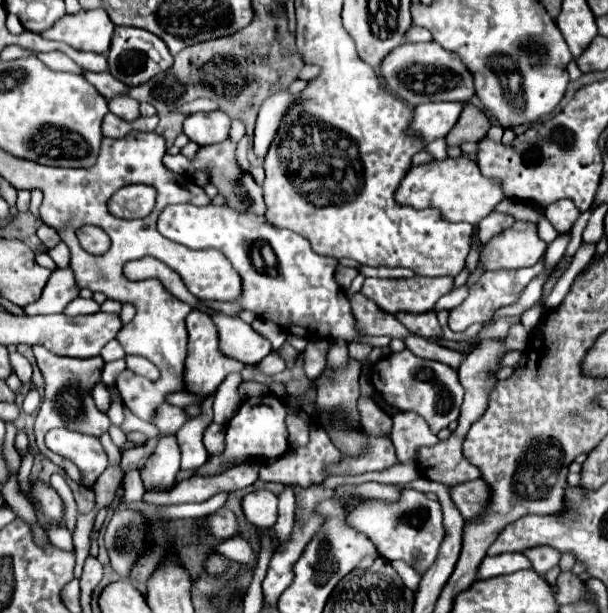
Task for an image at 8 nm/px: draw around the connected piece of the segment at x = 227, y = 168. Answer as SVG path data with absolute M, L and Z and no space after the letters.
M229 137L229 139L225 139L225 143L215 143L215 145L209 145L209 147L199 147L199 151L195 153L195 159L187 159L187 157L183 157L179 153L179 155L165 155L163 163L171 171L185 173L185 175L193 175L197 171L207 171L211 185L215 185L219 195L225 197L225 205L227 207L233 207L233 211L253 211L255 215L263 215L265 213L265 203L263 203L261 187L253 181L251 173L243 171L237 165L235 151L237 151L237 143L231 141L231 137Z

